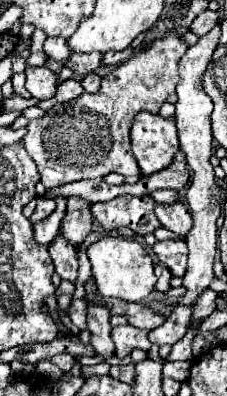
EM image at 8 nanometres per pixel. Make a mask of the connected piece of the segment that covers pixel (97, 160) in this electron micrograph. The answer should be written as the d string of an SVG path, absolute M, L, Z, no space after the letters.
M181 35L157 39L153 45L139 51L129 61L117 65L109 75L105 75L101 81L101 89L97 93L83 93L69 103L61 103L61 105L47 109L43 117L29 121L23 143L25 143L31 159L37 163L41 183L49 189L49 187L59 187L59 185L81 181L81 179L99 179L109 173L121 173L125 177L141 175L137 161L133 159L133 153L127 151L129 129L139 111L147 109L151 113L159 113L159 109L167 101L167 97L171 93L175 93L175 85L179 83L177 63L185 55L185 51L187 51L187 43L183 41Z

